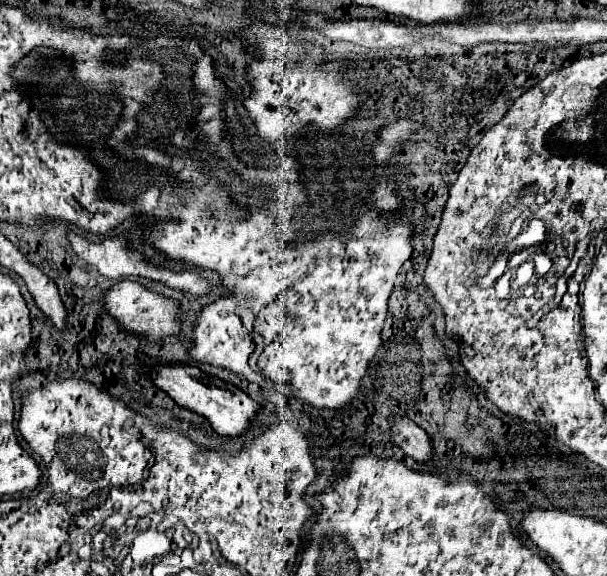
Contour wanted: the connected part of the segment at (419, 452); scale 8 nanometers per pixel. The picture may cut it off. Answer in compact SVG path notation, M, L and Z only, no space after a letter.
M397 417L391 423L391 431L393 431L393 441L403 449L405 455L413 457L419 463L427 463L433 459L435 451L433 451L431 439L421 427L411 423L409 419Z

